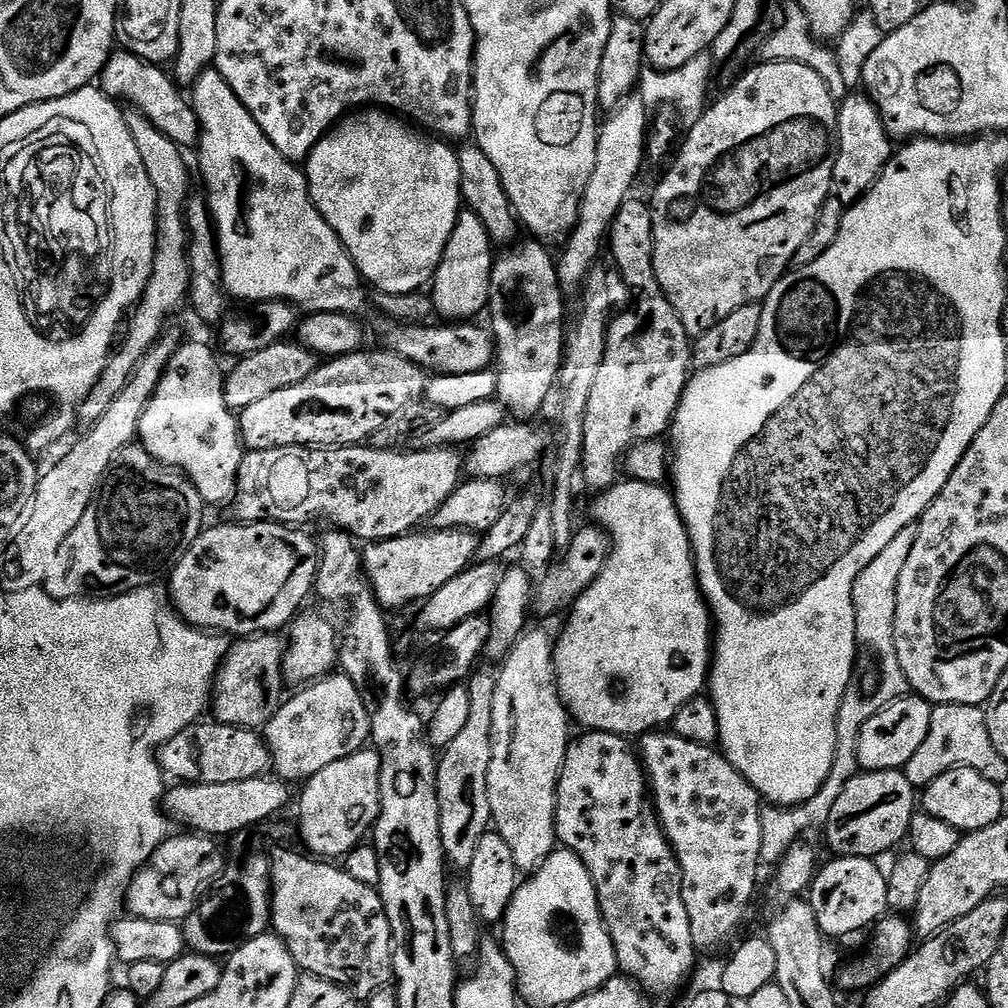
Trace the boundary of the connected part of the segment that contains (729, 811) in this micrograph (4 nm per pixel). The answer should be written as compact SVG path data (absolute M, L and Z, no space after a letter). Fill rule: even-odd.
M653 730L639 737L638 755L648 777L656 815L680 864L682 902L686 902L686 914L690 914L692 946L704 953L723 944L731 945L732 935L748 916L748 907L756 896L756 875L762 869L762 797L724 757L723 751L698 746L698 742L686 742L686 738L678 738L671 730Z

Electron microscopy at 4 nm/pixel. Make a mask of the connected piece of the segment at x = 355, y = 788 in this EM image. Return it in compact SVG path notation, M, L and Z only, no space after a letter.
M365 746L360 751L350 754L346 758L338 758L338 762L330 762L330 766L325 766L323 770L318 770L318 774L314 774L303 785L304 793L300 796L300 828L298 824L298 836L304 839L304 844L309 853L316 858L343 858L348 853L353 852L354 849L360 847L365 843L366 837L364 836L373 831L376 819L380 816L380 753L373 750L371 747Z

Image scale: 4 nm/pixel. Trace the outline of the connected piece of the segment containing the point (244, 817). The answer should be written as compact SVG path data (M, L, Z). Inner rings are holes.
M257 778L246 782L205 784L180 782L163 793L164 808L176 820L189 824L191 831L213 838L231 838L236 832L254 829L257 824L271 821L288 804L289 785L279 778Z

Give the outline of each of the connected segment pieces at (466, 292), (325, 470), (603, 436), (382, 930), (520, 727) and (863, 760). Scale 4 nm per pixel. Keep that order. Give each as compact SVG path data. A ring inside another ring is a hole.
M467 210L461 211L460 221L454 226L454 234L446 242L442 262L431 281L432 304L441 312L441 317L452 322L464 322L476 318L488 306L490 278L494 263L494 241L488 237L486 226L478 214Z
M304 446L299 448L275 448L274 450L262 450L261 452L249 452L245 451L244 457L242 458L242 466L238 470L238 478L236 479L236 495L232 497L230 501L230 509L232 508L231 519L233 521L242 524L258 524L261 522L275 522L277 524L286 524L289 526L304 526L307 520L316 520L321 516L324 520L333 520L337 529L343 530L348 533L349 536L355 538L360 542L375 542L377 540L389 540L395 536L406 536L409 532L419 529L420 524L423 522L431 521L432 516L442 506L442 502L446 502L446 498L450 498L450 494L454 494L454 490L462 483L462 473L464 472L464 461L461 453L456 448L422 448L419 450L411 450L412 452L400 452L404 450L397 450L396 448L374 448L371 446Z
M630 198L618 210L618 214L612 223L612 230L608 233L606 241L607 247L612 247L611 263L622 274L622 278L626 282L626 286L634 293L634 299L629 307L623 309L619 314L613 315L608 326L608 341L606 342L606 354L602 358L602 367L598 370L598 378L594 382L594 390L590 390L590 402L586 406L586 418L584 419L584 486L585 489L593 490L594 493L600 494L605 488L611 488L618 480L618 469L621 467L624 453L629 452L638 442L646 442L647 440L655 440L663 437L665 433L671 429L672 419L680 405L680 399L684 393L684 389L688 386L690 379L690 365L692 364L692 344L690 337L686 334L686 330L682 326L682 322L678 318L678 314L674 310L674 306L670 306L670 302L664 296L660 283L656 281L654 274L654 218L652 217L652 209L647 203L644 204L636 198Z
M280 852L277 856L271 857L271 879L272 879L272 915L271 915L271 931L275 935L282 938L282 942L286 942L286 946L290 950L290 954L294 958L297 969L301 973L317 976L318 978L326 978L330 982L334 982L338 986L342 986L355 996L361 1002L367 1002L375 992L389 987L394 980L394 946L392 945L392 931L390 930L390 918L386 918L386 906L382 902L379 891L370 886L362 886L362 882L350 878L350 874L344 872L343 867L334 865L332 862L321 862L319 859L313 858L311 855L303 854L299 856L296 852Z
M535 626L529 627L504 657L496 672L492 757L488 775L490 810L495 831L499 832L502 838L506 838L506 844L514 853L517 869L524 874L535 872L558 844L556 791L570 743L570 735L568 736L570 717L560 697L560 687L556 684L553 651L554 640L553 637L548 637L547 630Z
M909 694L898 698L894 703L887 704L882 711L874 714L866 726L862 726L862 734L858 734L858 762L860 768L866 772L894 772L902 770L910 758L918 751L918 746L926 742L926 734L930 734L930 718L932 717L933 705L927 700L915 694Z

